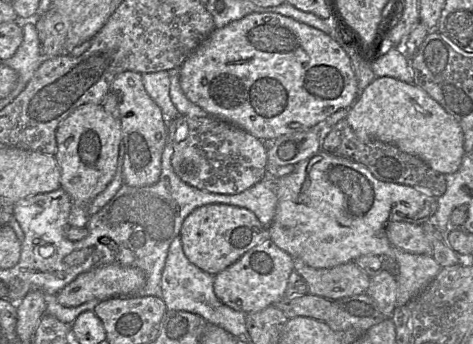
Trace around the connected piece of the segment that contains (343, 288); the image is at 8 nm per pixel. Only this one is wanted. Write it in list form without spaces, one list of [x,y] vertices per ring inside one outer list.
[[[294,259],[294,271],[306,281],[307,294],[331,301],[365,294],[370,284],[370,277],[355,261],[330,269],[316,269]]]

